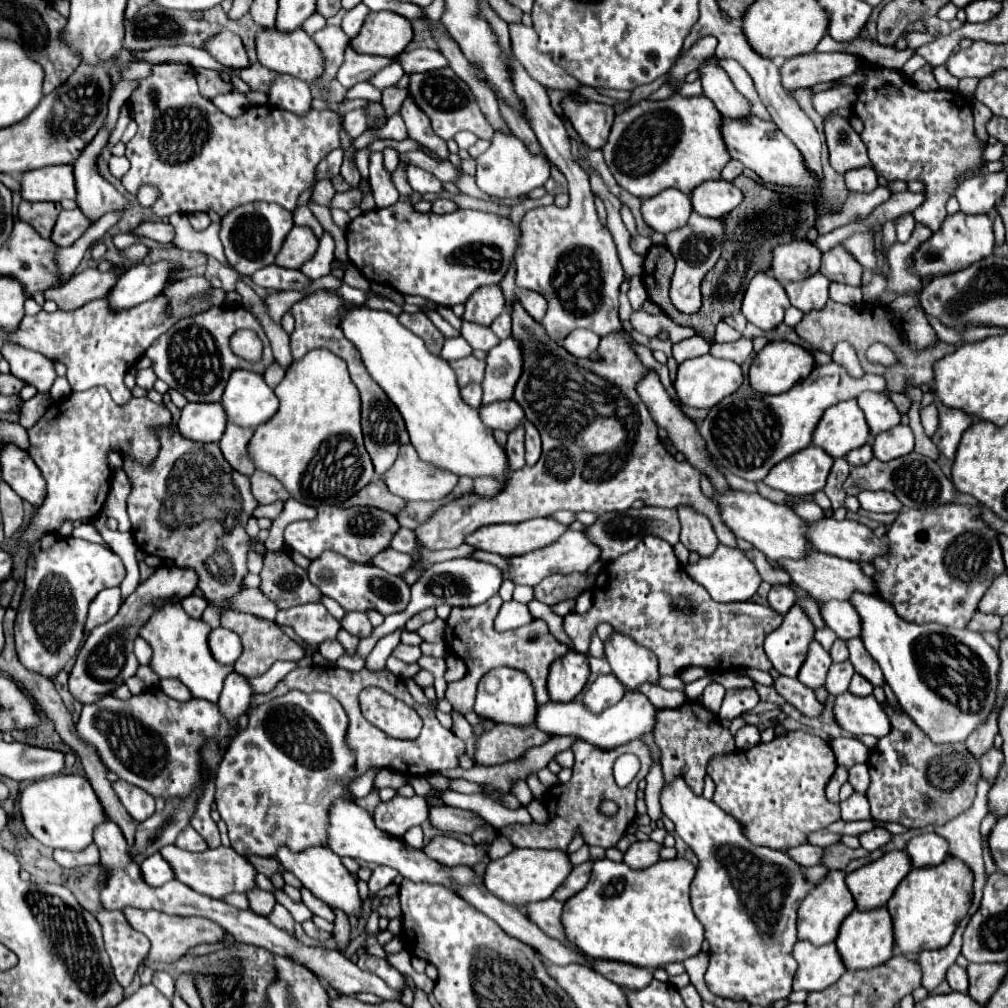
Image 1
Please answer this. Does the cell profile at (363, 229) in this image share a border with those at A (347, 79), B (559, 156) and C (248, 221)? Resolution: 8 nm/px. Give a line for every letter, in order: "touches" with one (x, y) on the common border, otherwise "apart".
A: apart
B: touches (517, 246)
C: apart

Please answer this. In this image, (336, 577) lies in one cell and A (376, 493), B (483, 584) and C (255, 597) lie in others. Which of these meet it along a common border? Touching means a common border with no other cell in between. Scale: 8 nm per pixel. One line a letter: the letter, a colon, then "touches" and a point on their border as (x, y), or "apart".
A: apart
B: touches (405, 608)
C: apart

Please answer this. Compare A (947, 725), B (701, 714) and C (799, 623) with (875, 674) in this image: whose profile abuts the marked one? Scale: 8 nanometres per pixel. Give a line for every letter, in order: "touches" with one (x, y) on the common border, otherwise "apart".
A: touches (869, 655)
B: apart
C: apart

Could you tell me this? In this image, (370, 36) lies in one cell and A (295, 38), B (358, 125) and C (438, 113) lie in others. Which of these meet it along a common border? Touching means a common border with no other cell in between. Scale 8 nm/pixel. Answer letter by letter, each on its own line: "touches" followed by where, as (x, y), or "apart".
A: apart
B: apart
C: apart

